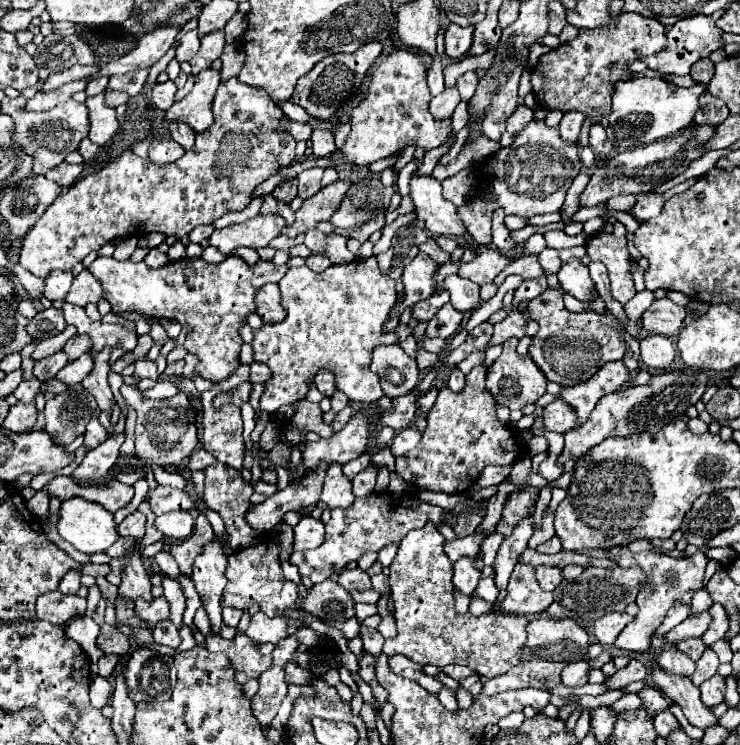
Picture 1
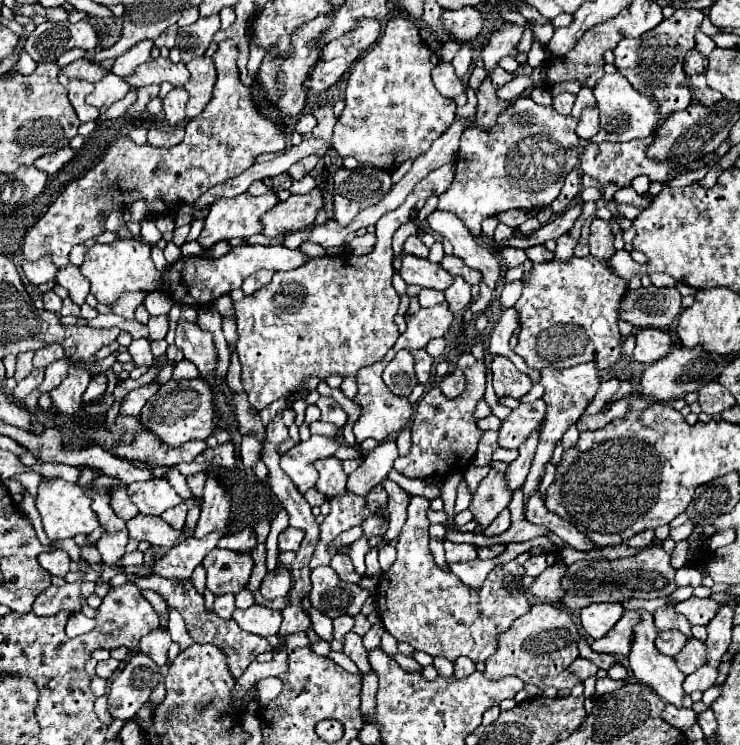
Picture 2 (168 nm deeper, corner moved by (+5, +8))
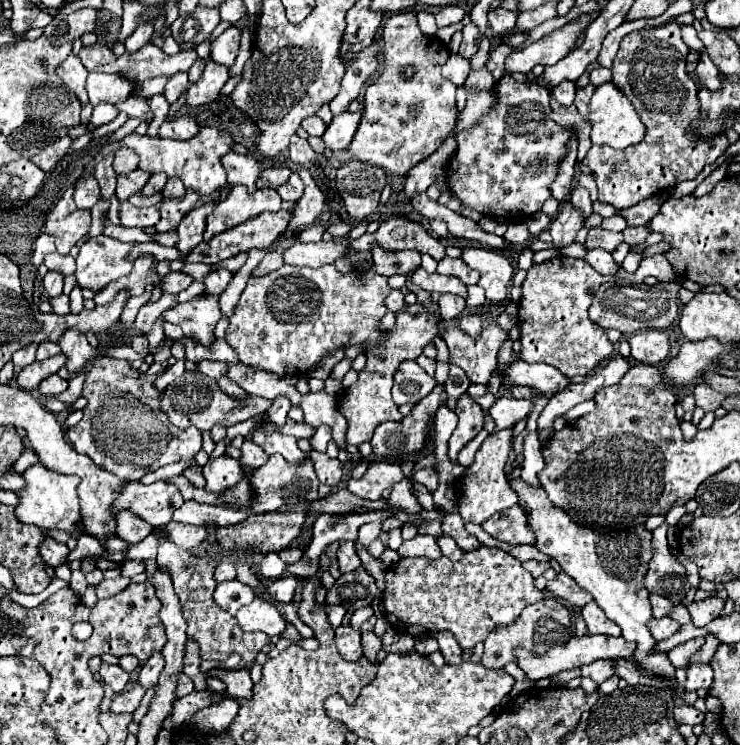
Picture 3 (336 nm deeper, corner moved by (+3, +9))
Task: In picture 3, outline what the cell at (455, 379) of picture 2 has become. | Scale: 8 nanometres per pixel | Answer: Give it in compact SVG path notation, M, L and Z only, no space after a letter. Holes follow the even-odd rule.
M463 393L459 397L455 413L459 417L459 423L449 439L449 453L447 453L453 463L457 463L457 453L483 429L483 415L485 415L469 393Z

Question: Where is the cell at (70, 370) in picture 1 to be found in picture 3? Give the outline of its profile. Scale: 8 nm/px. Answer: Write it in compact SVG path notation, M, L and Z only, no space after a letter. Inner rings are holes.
M55 373L55 375L49 375L47 379L43 379L39 387L41 387L41 395L59 395L67 389L67 381Z

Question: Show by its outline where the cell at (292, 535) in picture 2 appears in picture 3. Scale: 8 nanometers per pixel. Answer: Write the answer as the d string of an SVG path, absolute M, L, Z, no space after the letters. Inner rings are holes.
M289 547L281 550L278 554L283 561L292 565L303 557L304 552L298 547Z

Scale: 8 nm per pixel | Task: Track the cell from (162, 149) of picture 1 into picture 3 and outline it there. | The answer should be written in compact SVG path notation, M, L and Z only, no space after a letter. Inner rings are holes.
M181 115L173 121L165 121L159 127L159 137L169 137L169 139L191 139L199 131L199 125L195 123L193 117Z

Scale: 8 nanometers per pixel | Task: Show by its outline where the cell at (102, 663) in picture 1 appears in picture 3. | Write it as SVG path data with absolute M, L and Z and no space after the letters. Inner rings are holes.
M101 663L99 675L103 677L103 681L105 681L107 685L111 685L111 689L113 689L115 693L121 693L121 691L127 687L127 681L129 681L129 673L125 673L125 671L121 669L121 665Z

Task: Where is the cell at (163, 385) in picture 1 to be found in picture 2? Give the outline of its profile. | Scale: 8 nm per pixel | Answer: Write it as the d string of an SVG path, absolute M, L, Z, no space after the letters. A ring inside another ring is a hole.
M181 360L175 370L173 370L173 378L175 380L181 380L181 378L199 378L199 370L193 362L189 360Z

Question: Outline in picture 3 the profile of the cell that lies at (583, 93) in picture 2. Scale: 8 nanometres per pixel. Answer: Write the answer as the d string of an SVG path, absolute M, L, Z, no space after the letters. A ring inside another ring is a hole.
M599 67L594 69L590 76L590 82L595 85L599 86L603 83L605 83L607 80L611 81L612 79L612 72L610 69Z

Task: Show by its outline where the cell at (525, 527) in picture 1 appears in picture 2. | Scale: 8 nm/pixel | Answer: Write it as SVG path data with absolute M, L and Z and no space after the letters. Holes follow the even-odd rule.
M593 362L575 366L575 368L565 368L565 370L543 368L539 384L545 388L543 400L547 404L547 418L543 422L543 434L539 438L539 446L537 446L537 454L535 454L535 460L533 460L533 466L531 466L531 474L527 476L527 482L523 484L525 500L527 500L527 494L531 494L531 490L535 490L535 486L541 482L543 472L545 472L545 464L553 456L555 442L561 440L561 436L567 432L567 428L579 420L581 412L587 408L587 404L595 396L597 388L599 388L599 372L597 372L597 366Z

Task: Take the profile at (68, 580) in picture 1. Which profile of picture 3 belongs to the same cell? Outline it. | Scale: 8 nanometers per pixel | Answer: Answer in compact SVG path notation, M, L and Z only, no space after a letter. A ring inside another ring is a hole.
M45 537L43 545L39 547L39 553L41 553L43 561L45 561L49 567L53 567L53 569L55 569L55 567L59 567L59 565L67 563L69 549L67 549L67 545L63 545L63 543L57 543L55 539L49 539L49 537Z

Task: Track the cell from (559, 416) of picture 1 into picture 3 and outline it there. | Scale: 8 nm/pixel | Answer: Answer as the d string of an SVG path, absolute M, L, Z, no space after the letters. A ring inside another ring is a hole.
M513 427L491 433L481 449L475 455L475 461L469 465L467 473L463 477L459 477L459 483L463 485L463 493L457 497L457 505L459 505L459 515L463 517L463 521L471 521L471 523L485 523L493 513L503 511L507 507L517 505L517 495L513 493L513 489L509 489L509 481L505 477L505 463L509 459L509 449L511 449L511 439L513 439Z

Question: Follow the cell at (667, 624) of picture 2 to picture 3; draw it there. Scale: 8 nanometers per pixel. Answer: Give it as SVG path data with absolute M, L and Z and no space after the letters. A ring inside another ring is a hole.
M651 595L651 607L653 607L653 617L655 619L663 619L665 615L669 617L669 613L677 607L673 605L673 601L669 601L667 597L661 597L661 595Z

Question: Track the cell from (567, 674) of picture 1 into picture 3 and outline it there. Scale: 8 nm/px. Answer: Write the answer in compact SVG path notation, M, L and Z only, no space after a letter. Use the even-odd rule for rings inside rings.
M595 661L585 667L581 667L581 677L591 677L597 685L609 679L613 673L613 661Z

